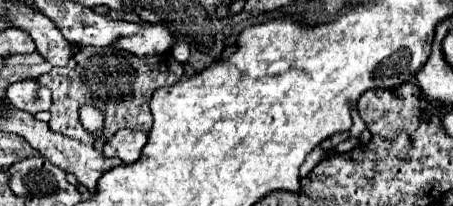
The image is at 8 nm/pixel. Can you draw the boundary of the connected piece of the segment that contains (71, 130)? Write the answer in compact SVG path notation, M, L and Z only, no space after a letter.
M82 47L80 53L66 65L66 67L54 67L46 75L38 77L42 85L46 85L52 91L52 119L48 121L50 129L56 133L62 133L66 137L74 137L78 141L94 143L94 135L86 133L78 121L78 109L86 103L94 103L106 113L106 129L104 141L110 141L110 137L120 131L120 129L136 129L136 131L148 131L152 125L150 117L150 99L152 93L164 85L174 85L182 79L184 69L182 63L174 61L170 55L164 59L164 65L148 67L148 63L140 57L132 57L130 53L112 53L112 55L102 55L102 53L92 53L92 47Z

